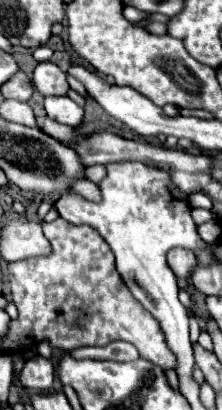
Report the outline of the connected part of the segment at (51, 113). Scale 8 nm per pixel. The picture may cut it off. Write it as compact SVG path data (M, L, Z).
M48 96L44 100L44 108L46 108L46 114L50 120L56 120L56 122L72 126L72 128L78 126L84 116L84 110L68 96Z

